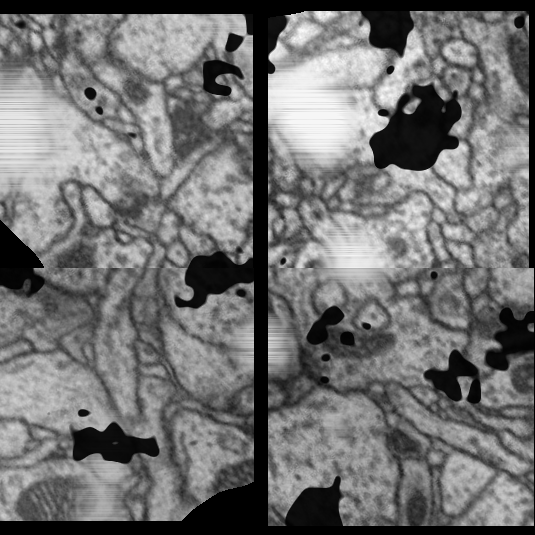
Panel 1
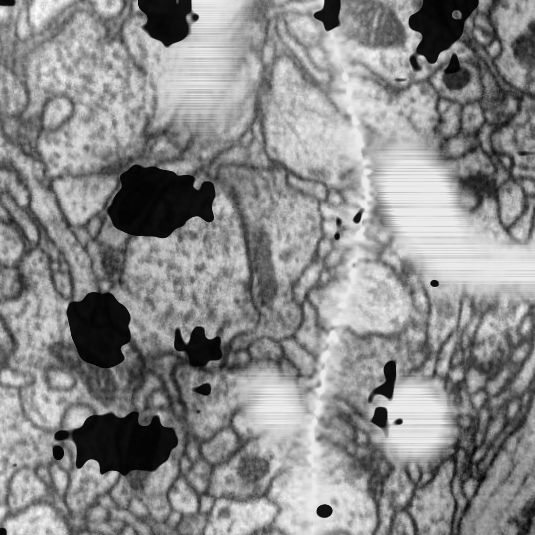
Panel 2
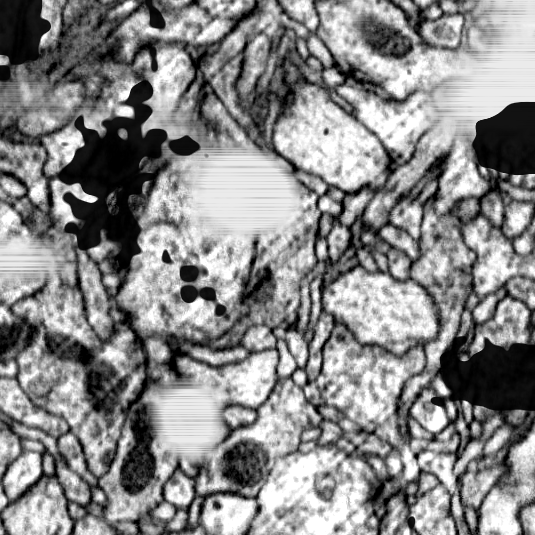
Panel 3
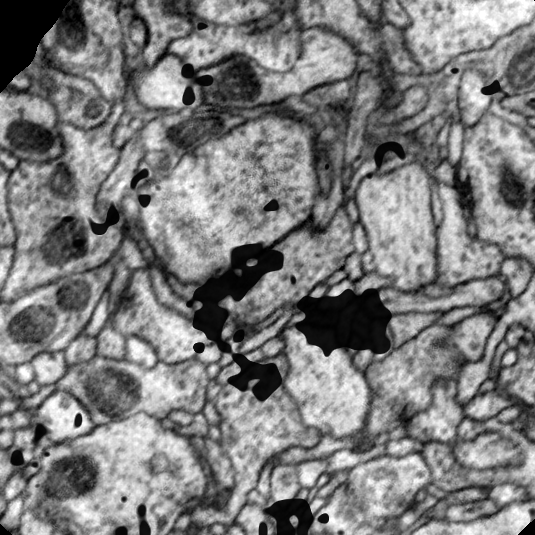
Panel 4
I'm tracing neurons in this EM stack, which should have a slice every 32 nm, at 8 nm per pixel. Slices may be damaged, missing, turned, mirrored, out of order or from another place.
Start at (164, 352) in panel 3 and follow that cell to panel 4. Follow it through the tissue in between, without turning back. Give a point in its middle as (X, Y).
(130, 252)

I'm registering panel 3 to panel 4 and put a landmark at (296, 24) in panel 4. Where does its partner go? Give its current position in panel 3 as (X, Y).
(120, 72)

